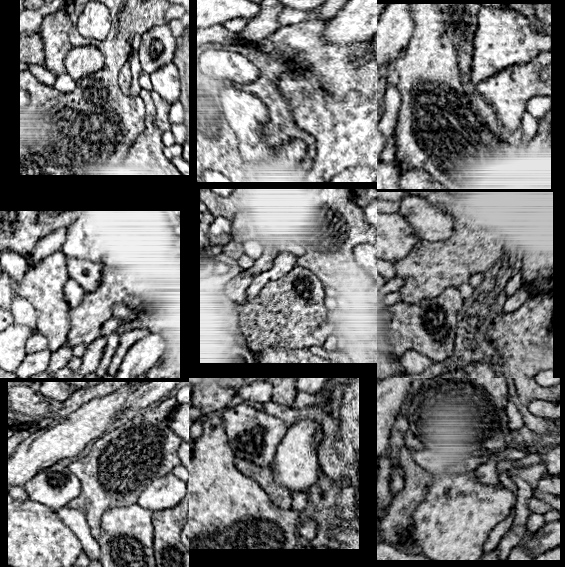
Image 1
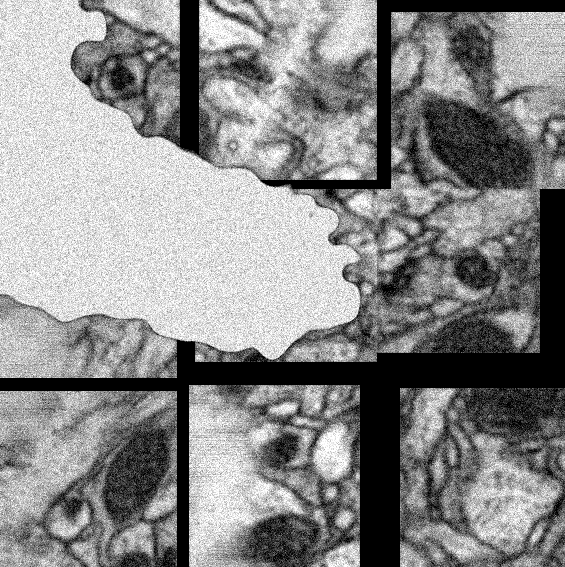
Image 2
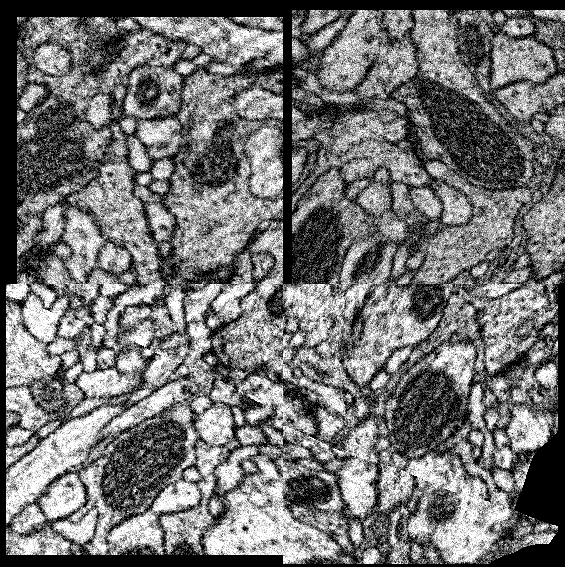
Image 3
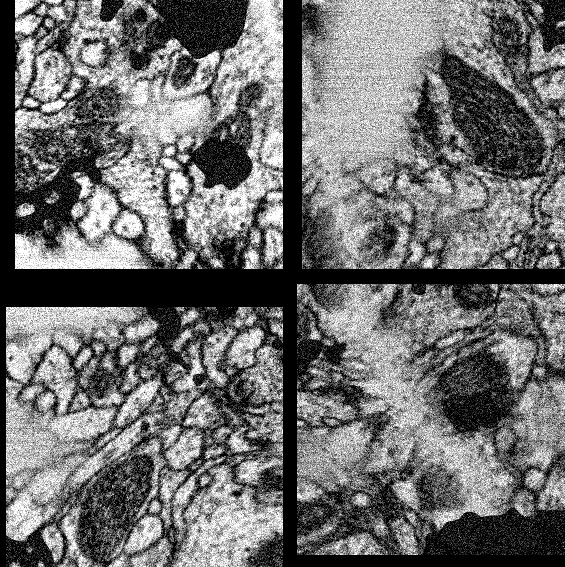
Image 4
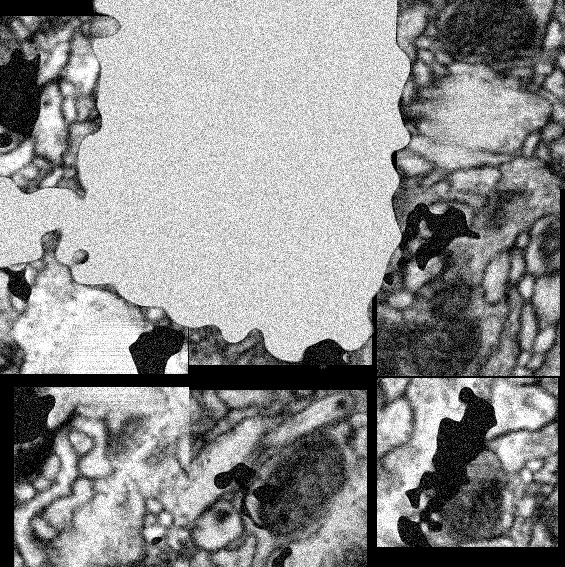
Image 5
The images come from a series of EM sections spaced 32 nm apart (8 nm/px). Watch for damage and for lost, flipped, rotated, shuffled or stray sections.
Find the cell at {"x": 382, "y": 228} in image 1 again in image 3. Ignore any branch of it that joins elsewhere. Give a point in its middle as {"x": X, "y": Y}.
{"x": 425, "y": 197}

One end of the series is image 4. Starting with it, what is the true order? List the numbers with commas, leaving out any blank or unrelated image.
4, 3, 5, 2, 1

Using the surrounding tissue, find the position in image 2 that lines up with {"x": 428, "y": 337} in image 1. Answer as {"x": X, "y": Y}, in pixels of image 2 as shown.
{"x": 463, "y": 284}

